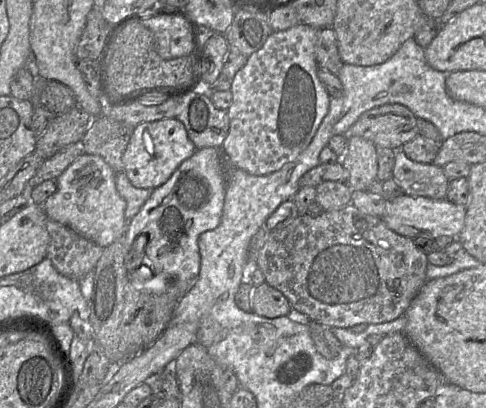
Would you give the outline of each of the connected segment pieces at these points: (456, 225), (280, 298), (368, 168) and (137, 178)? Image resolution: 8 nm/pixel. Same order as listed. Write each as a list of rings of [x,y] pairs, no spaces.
[[[403,193],[387,200],[387,213],[382,219],[391,230],[400,235],[411,239],[418,236],[437,239],[445,235],[457,238],[464,228],[466,206],[456,205],[447,199],[436,200]]]
[[[266,282],[253,286],[251,304],[255,314],[267,318],[288,316],[292,310],[286,296]]]
[[[360,136],[347,140],[347,151],[341,158],[349,173],[347,184],[353,190],[367,190],[377,180],[378,162],[375,145]]]
[[[176,118],[144,122],[134,128],[122,157],[124,173],[137,188],[155,189],[171,177],[179,165],[197,148],[189,139],[184,124]]]

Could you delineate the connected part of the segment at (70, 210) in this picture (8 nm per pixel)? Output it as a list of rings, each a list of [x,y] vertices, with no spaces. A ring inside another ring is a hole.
[[[80,155],[55,180],[57,189],[42,205],[48,219],[60,223],[105,248],[122,237],[127,229],[126,201],[120,196],[114,170],[100,157]]]

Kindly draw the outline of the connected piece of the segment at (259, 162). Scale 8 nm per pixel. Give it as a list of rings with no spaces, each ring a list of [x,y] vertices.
[[[300,23],[287,30],[273,31],[263,46],[258,51],[249,56],[244,67],[236,73],[231,85],[231,92],[233,95],[232,104],[227,110],[230,123],[229,132],[222,144],[221,152],[226,155],[232,164],[234,164],[237,168],[256,176],[267,175],[278,171],[286,163],[296,159],[296,157],[309,145],[314,135],[316,134],[322,120],[328,113],[331,98],[327,89],[318,77],[319,65],[316,60],[315,44],[319,30],[320,29],[316,29],[309,25]]]

